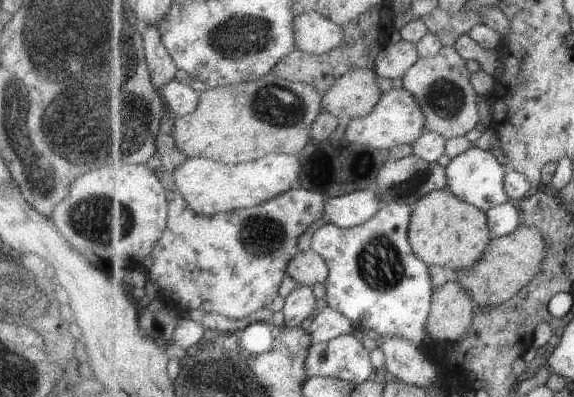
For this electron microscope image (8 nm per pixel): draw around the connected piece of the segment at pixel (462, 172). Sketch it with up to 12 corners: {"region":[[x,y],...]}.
{"region":[[470,147],[450,160],[446,190],[483,210],[513,201],[507,168]]}

